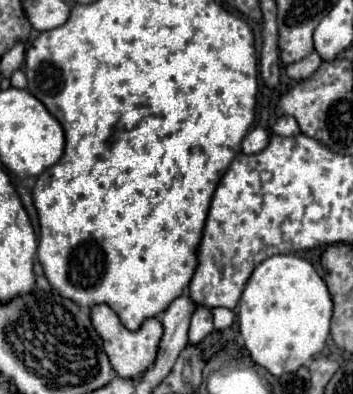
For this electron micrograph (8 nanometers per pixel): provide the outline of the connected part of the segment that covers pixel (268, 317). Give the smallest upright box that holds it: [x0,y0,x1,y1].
[238,254,332,376]

